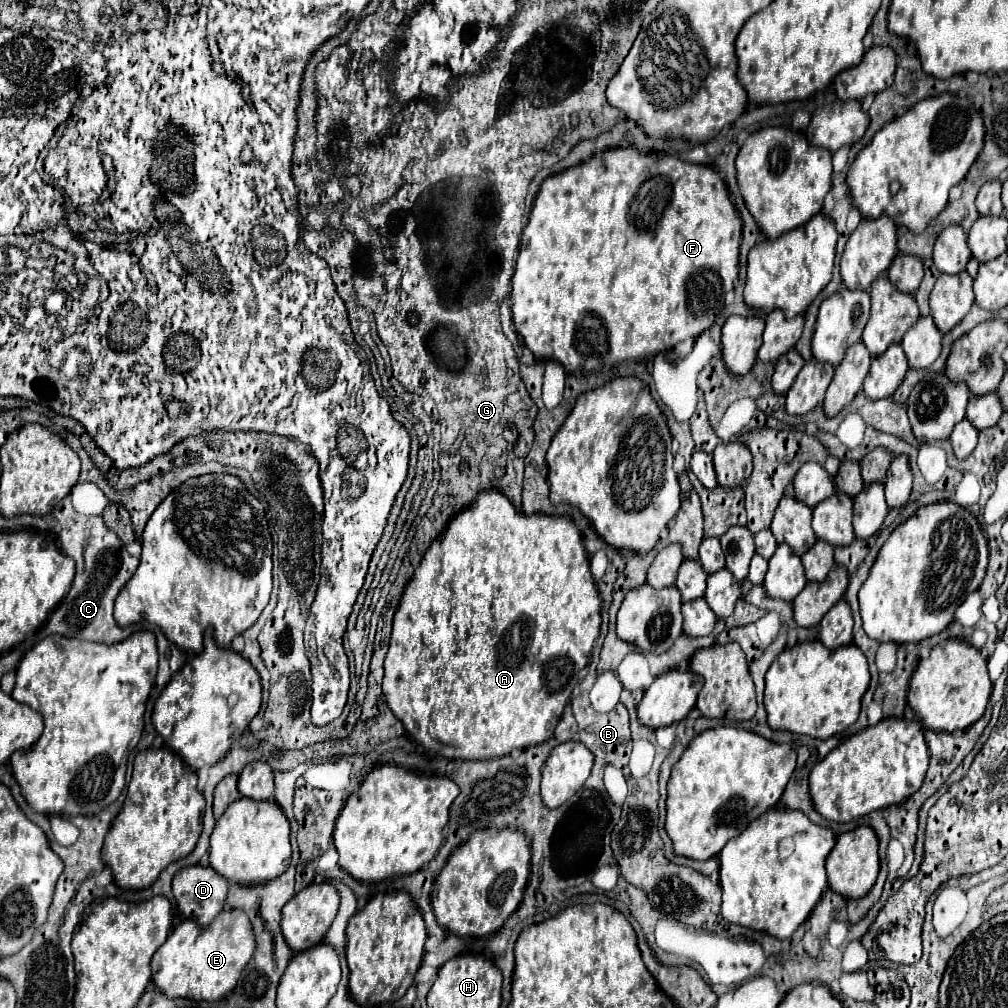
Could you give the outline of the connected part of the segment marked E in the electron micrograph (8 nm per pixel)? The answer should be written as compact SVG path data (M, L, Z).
M239 908L221 910L209 928L201 928L195 920L183 920L161 944L151 958L153 982L169 998L193 998L215 1002L231 992L255 952L253 926Z

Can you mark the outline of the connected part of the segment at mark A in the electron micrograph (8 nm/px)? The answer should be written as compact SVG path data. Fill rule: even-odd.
M495 488L481 492L471 506L461 510L443 536L431 544L425 552L419 568L403 590L399 608L393 616L393 632L389 638L389 652L385 658L383 696L391 712L403 722L407 734L421 744L427 752L443 758L461 760L487 760L507 756L515 748L527 748L541 744L553 736L559 716L571 698L571 692L579 684L579 672L583 674L593 652L593 642L599 638L601 628L601 600L597 594L595 580L589 572L589 556L575 522L569 516L545 516L545 514L523 514Z

